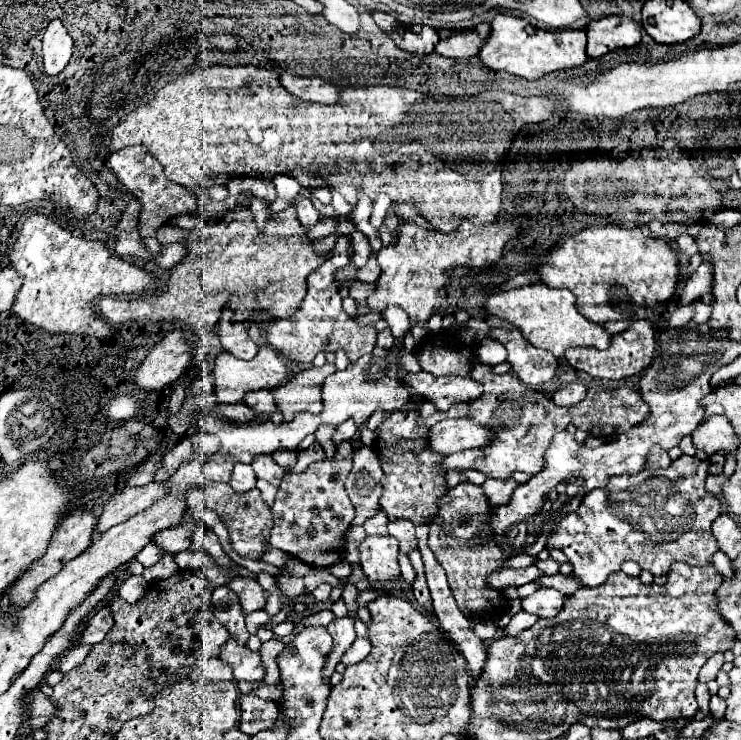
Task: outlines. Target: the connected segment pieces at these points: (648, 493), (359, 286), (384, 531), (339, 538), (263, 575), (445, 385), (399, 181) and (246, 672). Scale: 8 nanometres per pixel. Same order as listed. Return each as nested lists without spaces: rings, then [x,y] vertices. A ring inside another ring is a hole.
[[[680,456],[680,458],[672,460],[672,464],[670,464],[666,470],[660,470],[660,468],[656,468],[656,470],[644,468],[644,470],[638,472],[638,474],[616,476],[616,478],[612,478],[612,480],[608,482],[606,488],[596,488],[596,490],[588,492],[588,494],[584,496],[584,500],[580,502],[580,506],[578,506],[572,514],[568,514],[566,518],[560,520],[560,524],[558,524],[558,526],[554,528],[554,532],[548,536],[548,546],[546,546],[546,548],[548,548],[548,550],[560,548],[560,550],[568,556],[568,560],[574,564],[574,576],[578,576],[578,578],[582,580],[582,584],[588,586],[588,588],[600,586],[600,584],[604,582],[604,578],[608,578],[608,574],[612,574],[612,572],[618,572],[620,566],[622,566],[622,562],[626,562],[626,560],[638,562],[642,570],[648,570],[648,572],[654,574],[654,576],[668,574],[670,566],[672,566],[676,560],[678,560],[678,562],[686,562],[686,564],[690,564],[690,566],[708,566],[708,564],[712,564],[712,554],[718,550],[718,544],[716,544],[716,538],[714,538],[712,532],[710,532],[710,526],[712,526],[714,518],[722,514],[722,502],[720,502],[720,498],[714,496],[714,494],[710,494],[710,492],[706,492],[706,488],[704,488],[704,482],[706,482],[708,476],[710,476],[710,460],[700,460],[700,458],[696,458],[696,456]]]
[[[354,282],[354,286],[350,288],[350,296],[356,298],[358,302],[358,312],[366,314],[368,306],[366,306],[366,296],[374,290],[374,284],[364,284],[364,282]]]
[[[380,510],[374,518],[366,520],[364,530],[368,536],[388,536],[388,516],[384,514],[384,510]]]
[[[341,442],[337,445],[334,458],[314,462],[302,474],[284,474],[280,488],[288,494],[276,494],[276,502],[272,506],[274,526],[270,532],[270,544],[274,548],[316,568],[326,568],[344,560],[346,532],[356,514],[344,490],[346,476],[353,465],[353,450],[351,442]]]
[[[265,571],[257,574],[257,580],[259,584],[268,591],[271,595],[277,593],[276,578]]]
[[[428,372],[406,374],[404,384],[426,400],[434,402],[438,410],[448,410],[460,402],[472,402],[482,396],[482,384],[468,376],[434,376]]]
[[[442,164],[440,170],[432,166],[418,166],[416,170],[406,168],[388,168],[386,172],[380,172],[378,168],[366,168],[358,172],[356,168],[348,168],[344,172],[338,172],[336,168],[324,170],[322,174],[300,174],[296,180],[302,188],[328,188],[338,190],[352,206],[356,206],[358,192],[368,194],[372,200],[376,194],[386,192],[390,194],[392,202],[410,202],[418,206],[422,216],[432,224],[432,228],[440,232],[450,232],[460,226],[462,220],[472,220],[476,226],[494,222],[502,210],[502,169],[500,164],[460,164],[454,168]]]
[[[230,638],[224,644],[220,660],[224,660],[224,662],[234,666],[234,680],[236,682],[240,682],[240,680],[246,680],[246,682],[262,680],[264,674],[266,674],[266,670],[262,666],[260,652],[252,652],[248,646],[240,644],[234,638]]]

